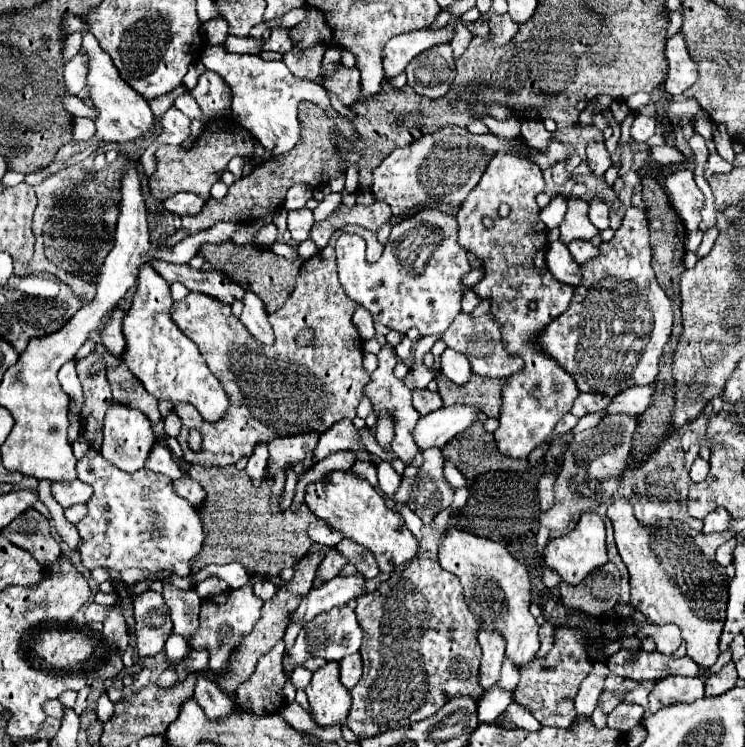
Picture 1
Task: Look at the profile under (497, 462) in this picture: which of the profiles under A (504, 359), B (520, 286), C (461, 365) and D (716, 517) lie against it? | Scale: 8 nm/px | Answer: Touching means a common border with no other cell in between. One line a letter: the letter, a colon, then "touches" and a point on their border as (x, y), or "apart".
A: apart
B: touches (502, 453)
C: apart
D: apart

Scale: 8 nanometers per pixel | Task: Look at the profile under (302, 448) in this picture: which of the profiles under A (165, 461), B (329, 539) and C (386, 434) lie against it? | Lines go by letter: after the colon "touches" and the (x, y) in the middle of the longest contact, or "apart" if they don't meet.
A: apart
B: apart
C: apart

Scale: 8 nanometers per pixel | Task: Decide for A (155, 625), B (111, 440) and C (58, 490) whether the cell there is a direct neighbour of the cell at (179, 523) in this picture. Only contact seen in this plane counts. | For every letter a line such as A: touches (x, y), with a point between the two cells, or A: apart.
A: apart
B: touches (117, 466)
C: touches (89, 487)

